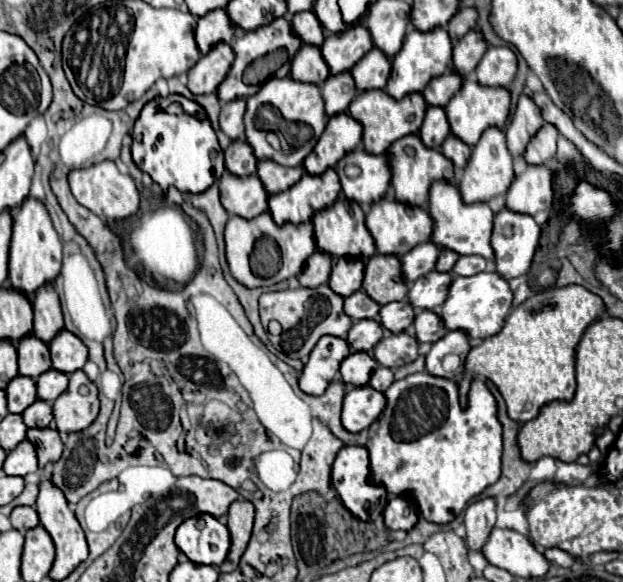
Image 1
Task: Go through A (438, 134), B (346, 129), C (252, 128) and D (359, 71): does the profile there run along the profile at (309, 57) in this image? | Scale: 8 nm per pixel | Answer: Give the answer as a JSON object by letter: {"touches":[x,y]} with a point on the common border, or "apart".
{"A":"apart","B":"apart","C":{"touches":[302,81]},"D":"apart"}

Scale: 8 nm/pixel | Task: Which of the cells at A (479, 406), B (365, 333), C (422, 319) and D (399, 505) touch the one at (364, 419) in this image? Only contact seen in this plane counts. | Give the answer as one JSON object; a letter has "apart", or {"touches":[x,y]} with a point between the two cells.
{"A":{"touches":[382,411]},"B":"apart","C":"apart","D":"apart"}

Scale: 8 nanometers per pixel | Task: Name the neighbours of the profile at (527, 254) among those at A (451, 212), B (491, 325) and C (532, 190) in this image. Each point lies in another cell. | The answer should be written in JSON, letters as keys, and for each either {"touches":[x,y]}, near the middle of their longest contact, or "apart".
{"A":{"touches":[491,236]},"B":{"touches":[500,274]},"C":{"touches":[517,211]}}

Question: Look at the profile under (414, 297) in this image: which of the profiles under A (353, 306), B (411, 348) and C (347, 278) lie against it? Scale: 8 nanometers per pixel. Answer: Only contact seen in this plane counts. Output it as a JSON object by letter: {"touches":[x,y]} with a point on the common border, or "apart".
{"A":"apart","B":"apart","C":"apart"}

